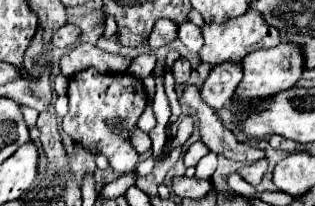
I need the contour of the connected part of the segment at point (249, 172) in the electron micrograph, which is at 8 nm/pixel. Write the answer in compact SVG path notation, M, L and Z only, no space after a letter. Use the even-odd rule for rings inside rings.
M264 156L262 160L258 160L258 162L250 164L250 166L244 166L244 168L240 170L240 174L242 174L252 186L256 186L256 184L262 180L264 172L268 170L268 164L270 164L270 160Z

